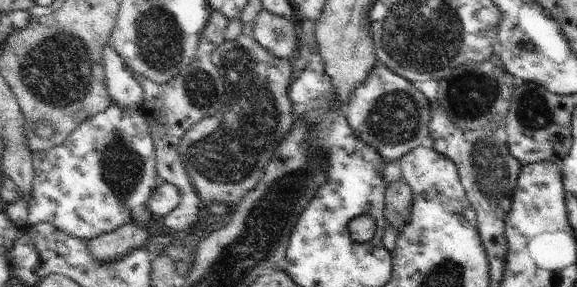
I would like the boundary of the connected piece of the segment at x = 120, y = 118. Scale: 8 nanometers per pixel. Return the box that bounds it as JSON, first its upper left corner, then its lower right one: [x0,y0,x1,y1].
[27,102,157,241]

